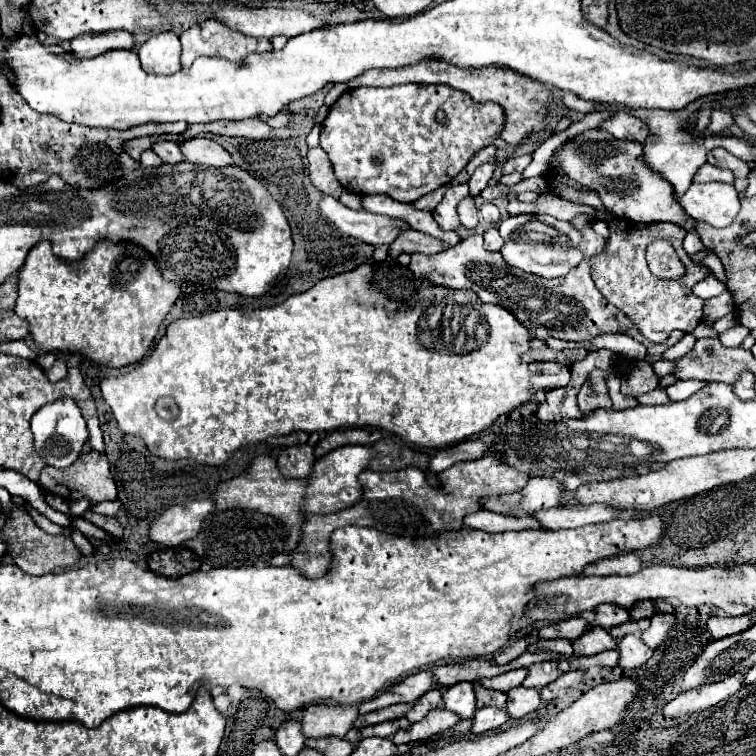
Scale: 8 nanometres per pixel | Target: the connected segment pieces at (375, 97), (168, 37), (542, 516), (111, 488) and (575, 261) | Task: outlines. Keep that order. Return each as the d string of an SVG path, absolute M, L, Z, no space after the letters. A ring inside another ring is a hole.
M402 84L402 86L390 86L390 88L350 88L350 90L346 90L346 92L330 106L328 116L326 116L326 120L322 122L320 148L326 150L326 154L328 154L330 162L332 162L334 174L336 174L338 182L344 186L344 190L354 192L354 194L358 194L358 196L362 196L362 194L388 194L390 198L394 198L394 200L398 200L398 202L412 204L412 202L418 200L420 196L434 192L436 188L448 184L454 176L458 176L458 174L462 172L462 168L474 158L476 152L480 152L482 148L490 146L490 144L494 142L494 138L498 138L498 134L502 132L502 128L504 128L504 110L502 110L500 104L496 104L496 102L478 104L478 102L474 102L468 94L464 94L464 92L444 84ZM438 110L442 110L442 112L446 114L446 120L444 120L444 122L438 122L438 116L436 116ZM376 158L382 162L380 166L376 166Z
M168 30L150 36L138 50L144 70L152 74L174 74L180 70L178 34Z
M574 504L574 506L558 506L558 508L548 508L532 514L534 520L544 530L560 530L560 528L580 528L586 524L600 524L618 518L618 510L602 506L602 504Z
M90 450L90 452L82 454L66 470L56 470L56 468L46 466L42 470L42 474L40 474L40 486L46 492L58 494L58 496L62 496L66 500L78 500L78 498L84 498L84 496L88 496L92 500L92 504L98 504L102 500L116 500L116 484L112 480L106 454L104 452L96 452L96 450Z
M522 214L522 216L508 216L506 220L502 220L498 230L504 238L500 254L504 256L506 264L516 266L524 272L538 274L544 278L560 278L584 260L584 254L580 254L578 250L580 232L574 230L570 222L562 222L552 216Z

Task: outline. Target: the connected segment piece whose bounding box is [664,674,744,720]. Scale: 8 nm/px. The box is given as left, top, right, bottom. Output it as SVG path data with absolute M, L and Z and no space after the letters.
M734 674L732 678L726 678L724 682L714 682L708 686L698 686L696 690L688 690L678 694L672 702L664 706L664 718L680 718L696 710L704 710L708 706L714 706L732 694L736 694L744 686L744 676Z

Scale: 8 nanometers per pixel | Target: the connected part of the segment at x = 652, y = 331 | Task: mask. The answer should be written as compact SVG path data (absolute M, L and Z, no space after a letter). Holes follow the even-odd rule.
M620 218L608 224L608 228L610 228L610 236L606 238L604 250L590 258L592 280L596 288L602 292L602 296L610 300L614 306L618 306L634 322L636 330L654 344L664 342L672 330L692 332L700 324L702 308L704 308L704 300L694 296L692 286L700 282L702 278L706 278L710 272L708 268L694 264L692 258L682 248L686 230L678 228L676 224L668 224L668 222L636 224L632 220L620 220ZM656 238L670 240L672 246L676 248L676 254L686 266L684 282L682 280L660 280L652 276L652 272L648 270L644 254L646 254L646 246Z

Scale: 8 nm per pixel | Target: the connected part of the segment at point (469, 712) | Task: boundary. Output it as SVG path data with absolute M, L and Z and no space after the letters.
M460 682L456 686L450 686L442 694L442 706L460 718L472 718L476 712L476 698L472 690L472 682Z

